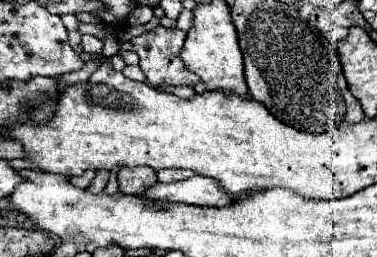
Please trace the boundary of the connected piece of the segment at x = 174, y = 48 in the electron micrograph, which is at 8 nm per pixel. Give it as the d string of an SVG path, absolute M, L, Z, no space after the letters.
M157 26L157 28L143 32L141 36L135 36L131 40L133 52L139 54L139 66L145 72L145 78L151 86L155 86L155 88L159 88L159 86L195 86L199 82L199 76L193 74L191 70L187 70L179 58L185 36L187 34L179 28Z

